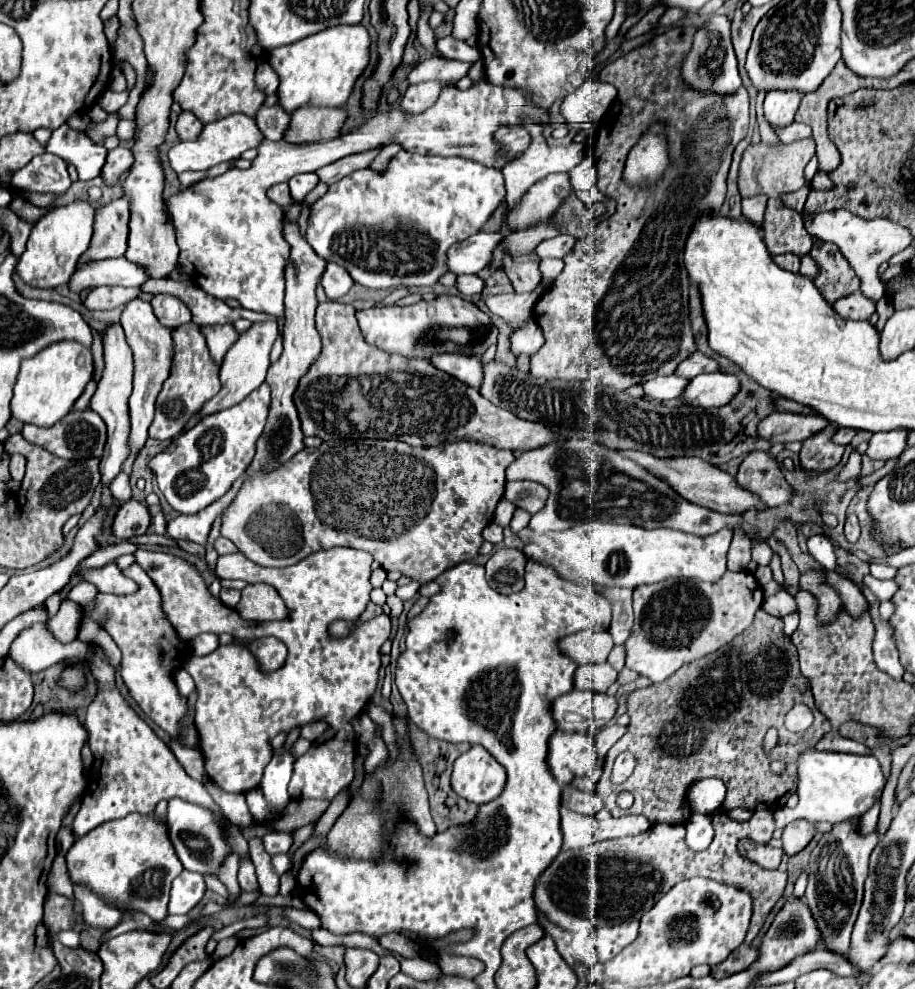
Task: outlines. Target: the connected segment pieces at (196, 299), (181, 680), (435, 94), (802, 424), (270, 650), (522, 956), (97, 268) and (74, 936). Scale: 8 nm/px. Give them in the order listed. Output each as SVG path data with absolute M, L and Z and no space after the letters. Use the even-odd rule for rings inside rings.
M167 278L149 280L147 284L141 286L141 292L171 294L171 296L181 298L187 304L187 308L191 310L193 322L199 326L233 324L233 320L239 320L239 318L247 318L251 322L263 322L265 318L269 318L269 314L259 314L259 312L245 310L245 308L231 308L223 300L205 294L193 282L179 282L179 280L167 280Z
M177 668L177 670L175 670L175 684L177 684L179 696L183 696L183 698L187 698L187 696L193 692L193 688L195 688L193 678L191 678L183 668Z
M421 82L421 84L411 84L401 100L401 108L407 112L421 112L427 110L429 106L435 104L439 98L443 86L447 82Z
M775 412L765 418L759 426L759 436L771 444L803 442L813 434L827 428L831 422L817 414L793 414L793 412Z
M261 638L261 640L253 640L249 644L249 650L257 656L257 660L261 662L261 668L265 672L273 672L277 670L287 656L287 648L281 640L277 638Z
M531 924L531 926L525 926L517 932L513 932L505 944L503 944L503 952L505 952L505 966L519 966L519 968L525 968L525 960L527 960L527 968L533 968L533 964L529 962L525 950L539 942L541 938L545 936L543 928L539 924ZM523 960L523 962L519 962Z
M105 258L105 260L91 260L71 274L67 286L71 292L79 294L85 288L97 286L141 286L145 282L145 270L127 262L127 258Z
M73 930L63 931L58 934L50 934L49 945L52 947L53 942L56 940L70 948L78 948L80 944L79 933Z

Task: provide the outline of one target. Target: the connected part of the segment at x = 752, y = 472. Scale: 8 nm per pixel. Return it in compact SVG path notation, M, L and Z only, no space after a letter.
M751 452L739 466L739 486L761 496L761 502L768 507L779 507L791 496L791 486L783 476L782 466L769 452Z

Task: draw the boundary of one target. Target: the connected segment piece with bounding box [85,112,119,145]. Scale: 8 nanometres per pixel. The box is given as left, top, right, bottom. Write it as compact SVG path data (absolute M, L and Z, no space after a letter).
M113 112L113 114L108 114L104 122L91 123L85 133L96 144L103 145L105 138L116 134L118 122L117 112Z

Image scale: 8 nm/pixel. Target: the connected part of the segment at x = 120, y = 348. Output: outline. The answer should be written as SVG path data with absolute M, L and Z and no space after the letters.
M113 324L113 326L109 326L105 330L103 348L105 348L105 370L103 370L103 378L97 384L97 390L95 390L95 394L91 398L91 404L89 404L89 408L95 410L103 418L103 422L107 426L107 444L105 444L105 452L103 452L103 458L101 458L101 464L99 464L101 484L103 484L103 496L101 496L99 506L105 510L105 518L103 518L103 524L101 524L103 532L99 536L95 536L97 546L111 542L111 538L113 538L113 532L111 532L113 518L115 518L119 506L121 506L117 500L113 500L109 484L123 470L123 462L129 456L129 430L131 430L131 424L129 424L127 400L129 400L129 394L131 394L131 382L133 382L133 354L129 354L129 346L125 342L125 334L123 334L119 324Z

